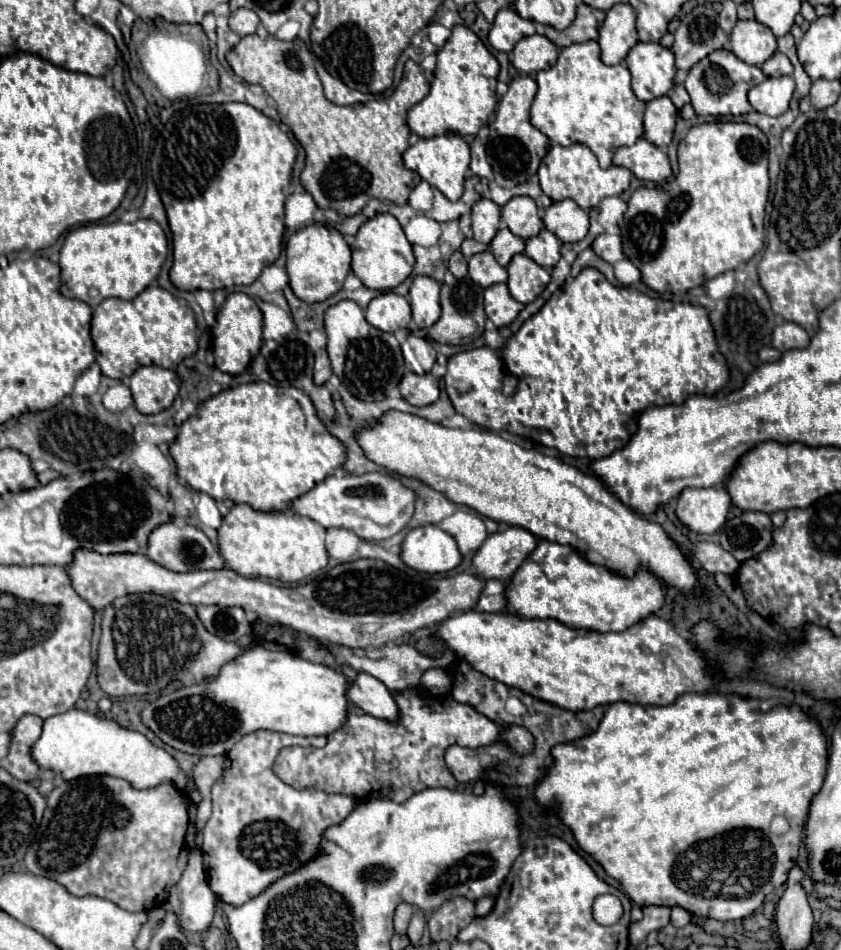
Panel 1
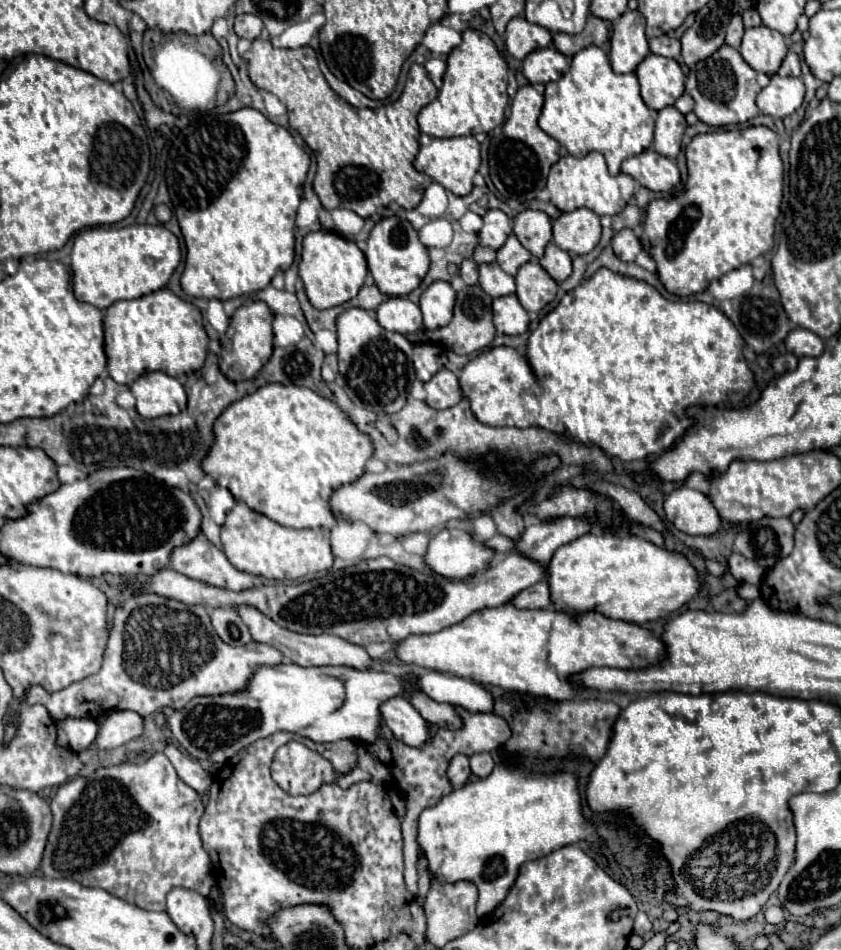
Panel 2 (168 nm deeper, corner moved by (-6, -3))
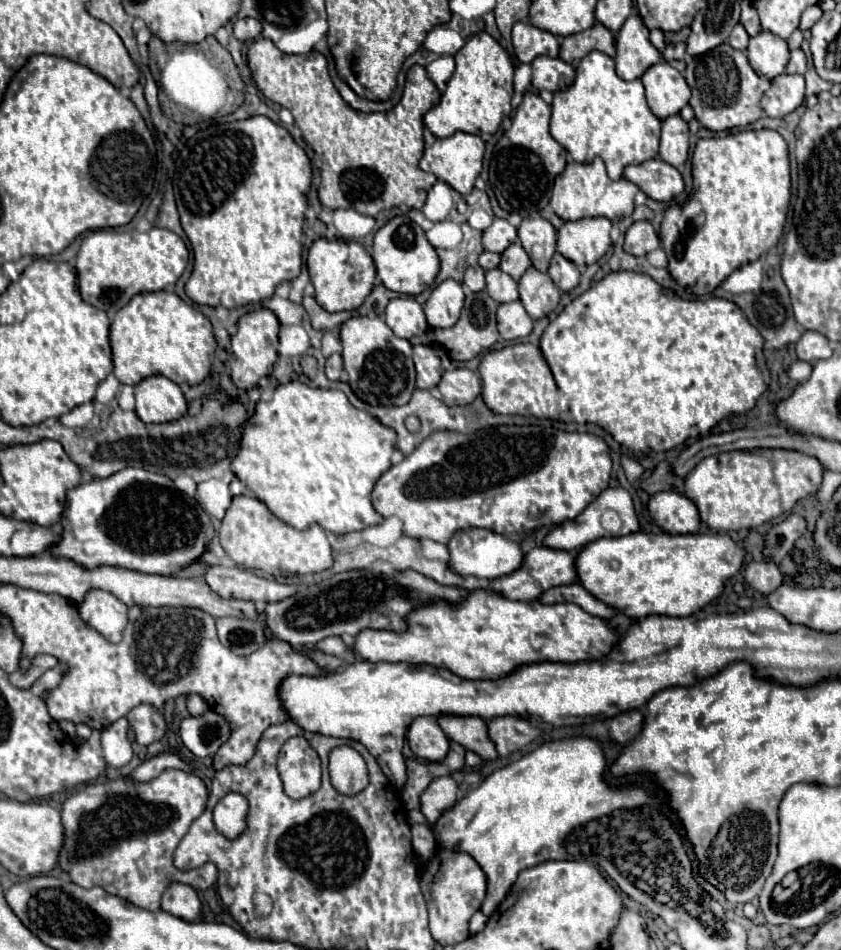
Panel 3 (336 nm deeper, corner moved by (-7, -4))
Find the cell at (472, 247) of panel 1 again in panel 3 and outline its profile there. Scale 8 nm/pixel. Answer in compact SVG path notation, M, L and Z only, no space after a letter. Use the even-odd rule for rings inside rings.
M483 251L479 255L479 265L483 269L493 269L499 265L499 253L493 253L493 251Z

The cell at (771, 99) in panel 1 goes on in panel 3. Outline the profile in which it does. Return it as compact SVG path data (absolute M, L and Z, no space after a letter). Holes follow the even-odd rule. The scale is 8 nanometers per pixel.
M783 73L771 81L771 87L761 97L761 109L769 117L785 117L803 103L805 79L801 75Z

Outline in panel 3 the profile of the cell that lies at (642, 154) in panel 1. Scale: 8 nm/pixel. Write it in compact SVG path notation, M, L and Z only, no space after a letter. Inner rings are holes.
M659 157L643 161L639 165L627 165L623 175L655 201L669 203L675 195L685 189L681 173Z

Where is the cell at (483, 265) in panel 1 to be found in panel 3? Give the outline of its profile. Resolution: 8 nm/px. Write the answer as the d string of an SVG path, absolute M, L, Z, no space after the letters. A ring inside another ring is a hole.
M499 267L485 271L485 281L487 281L487 293L497 303L509 303L517 299L517 283L509 275L505 275Z

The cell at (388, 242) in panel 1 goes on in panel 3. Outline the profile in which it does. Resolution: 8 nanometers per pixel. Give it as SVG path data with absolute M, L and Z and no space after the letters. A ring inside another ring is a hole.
M407 215L393 217L387 225L383 225L375 233L371 257L375 261L377 277L381 279L381 283L387 289L395 293L403 293L403 295L417 295L425 291L433 283L435 275L439 273L439 257L435 249L427 241L425 231Z

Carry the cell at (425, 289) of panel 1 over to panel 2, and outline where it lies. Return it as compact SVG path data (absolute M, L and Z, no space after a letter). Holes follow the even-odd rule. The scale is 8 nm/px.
M438 280L432 282L424 294L420 296L420 308L424 314L424 326L428 330L436 330L446 326L452 320L456 292L450 286L450 282Z

